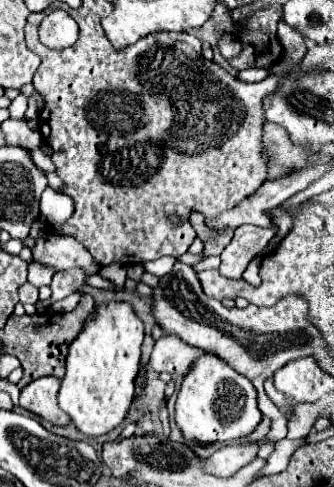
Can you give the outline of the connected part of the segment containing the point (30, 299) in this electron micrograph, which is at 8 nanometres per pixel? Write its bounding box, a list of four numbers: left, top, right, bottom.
[20,283,38,305]

